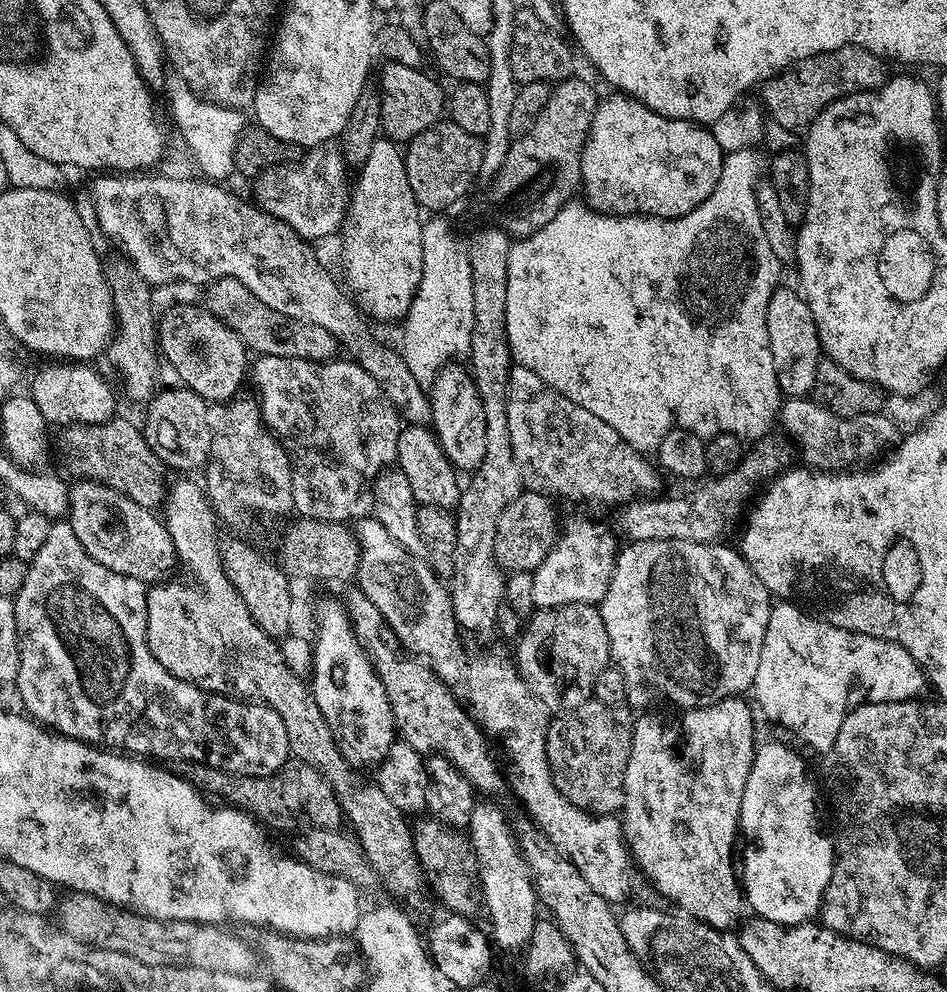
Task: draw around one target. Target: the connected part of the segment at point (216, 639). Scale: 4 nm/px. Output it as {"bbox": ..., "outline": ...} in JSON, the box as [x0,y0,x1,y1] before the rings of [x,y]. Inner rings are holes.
{"bbox":[146,478,426,909],"outline":[[[176,478],[172,480],[167,496],[162,505],[162,519],[170,538],[174,542],[176,559],[188,571],[185,580],[169,579],[167,582],[153,584],[148,588],[146,598],[146,638],[150,646],[150,654],[174,678],[182,678],[182,682],[190,682],[207,692],[217,692],[219,696],[230,696],[259,702],[267,708],[272,708],[282,718],[282,726],[286,726],[286,738],[288,739],[288,751],[293,757],[306,766],[314,766],[326,782],[334,790],[334,794],[340,803],[340,810],[345,821],[352,823],[351,831],[356,840],[362,846],[364,856],[370,862],[370,866],[376,871],[379,881],[385,884],[400,900],[409,904],[409,909],[416,908],[426,896],[426,881],[424,872],[414,850],[414,838],[409,817],[382,790],[377,786],[375,779],[368,780],[363,771],[355,768],[346,758],[342,758],[342,750],[338,750],[338,742],[334,742],[334,734],[330,734],[330,726],[326,726],[326,718],[322,718],[322,710],[318,710],[318,702],[314,702],[314,694],[311,687],[288,665],[286,657],[280,653],[281,645],[272,637],[265,634],[256,625],[254,618],[250,618],[250,610],[246,602],[242,602],[242,594],[234,588],[234,582],[224,569],[224,563],[220,557],[221,537],[216,537],[218,529],[218,517],[212,510],[212,503],[208,500],[207,491],[200,488],[192,481],[192,478]]]}

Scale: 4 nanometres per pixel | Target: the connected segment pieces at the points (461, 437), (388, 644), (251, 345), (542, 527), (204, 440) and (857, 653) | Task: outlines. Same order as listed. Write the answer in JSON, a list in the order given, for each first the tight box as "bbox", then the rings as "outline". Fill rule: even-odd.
[{"bbox":[430,362,486,474],"outline":[[[453,362],[440,369],[436,383],[431,385],[430,399],[432,401],[431,429],[436,433],[438,442],[446,454],[446,458],[456,467],[457,473],[472,474],[482,466],[482,458],[486,455],[486,414],[482,414],[482,398],[478,398],[476,383],[472,380],[471,371],[467,367],[459,368],[459,363]]]},{"bbox":[346,590,498,794],"outline":[[[359,590],[353,591],[354,594],[349,600],[346,600],[348,617],[352,619],[352,628],[356,636],[360,639],[360,644],[364,647],[364,653],[370,658],[378,678],[382,678],[382,686],[386,686],[386,698],[390,698],[390,706],[394,714],[394,722],[399,739],[405,740],[414,750],[422,754],[431,754],[434,756],[445,756],[468,781],[471,782],[477,793],[488,794],[498,782],[498,772],[493,758],[488,750],[485,733],[479,724],[472,718],[472,713],[457,700],[456,695],[448,689],[445,684],[437,678],[435,672],[428,667],[425,661],[415,657],[390,630],[386,618],[378,614],[378,606],[366,598],[366,594]]]},{"bbox":[203,277,338,362],"outline":[[[230,277],[218,278],[207,285],[203,292],[203,307],[214,314],[214,318],[226,322],[226,326],[230,326],[230,330],[234,330],[234,334],[242,338],[244,347],[253,353],[278,358],[302,358],[314,362],[337,359],[338,343],[334,334],[330,334],[322,326],[295,321],[285,314],[278,314],[266,306],[265,302],[260,302],[242,282]]]},{"bbox":[496,490,562,573],"outline":[[[525,490],[520,493],[498,520],[496,531],[496,561],[501,568],[509,573],[513,572],[535,572],[537,566],[550,554],[550,550],[556,544],[556,537],[560,535],[562,528],[556,525],[556,508],[551,499],[543,492]]]},{"bbox":[142,386,213,474],"outline":[[[175,386],[157,391],[147,401],[148,413],[144,416],[142,431],[150,450],[163,462],[165,469],[177,468],[177,473],[192,474],[195,468],[203,469],[208,464],[210,442],[212,441],[213,417],[208,417],[209,401],[204,400],[194,390]]]},{"bbox":[750,602,926,754],"outline":[[[776,602],[773,603],[772,609],[770,610],[770,622],[766,622],[766,638],[762,638],[762,655],[758,657],[758,674],[754,674],[754,682],[750,689],[751,695],[756,695],[754,704],[761,717],[764,715],[768,720],[777,720],[786,731],[793,732],[802,743],[809,744],[814,751],[820,752],[819,754],[826,754],[834,746],[834,738],[838,738],[838,730],[842,730],[842,722],[846,722],[848,715],[853,712],[859,704],[915,700],[923,693],[920,691],[926,688],[924,671],[916,665],[914,658],[902,646],[898,646],[889,640],[874,638],[870,634],[858,634],[850,630],[842,630],[838,626],[827,624],[825,620],[821,620],[815,615],[809,614],[809,616],[807,616],[799,607],[803,608],[796,602]]]}]

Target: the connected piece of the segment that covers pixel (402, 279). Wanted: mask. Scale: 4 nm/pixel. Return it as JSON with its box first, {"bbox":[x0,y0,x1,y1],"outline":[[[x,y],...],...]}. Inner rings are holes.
{"bbox":[342,138,422,321],"outline":[[[378,138],[370,146],[370,154],[359,165],[360,177],[355,177],[354,189],[348,208],[348,219],[342,229],[344,236],[344,278],[343,283],[352,300],[365,317],[376,320],[403,321],[408,307],[418,290],[422,278],[422,209],[410,190],[406,179],[406,166],[401,145],[395,140]]]}

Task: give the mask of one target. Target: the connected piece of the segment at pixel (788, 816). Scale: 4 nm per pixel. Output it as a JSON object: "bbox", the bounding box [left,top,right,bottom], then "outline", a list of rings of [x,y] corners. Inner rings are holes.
{"bbox":[740,744,836,924],"outline":[[[764,744],[757,747],[754,754],[754,762],[750,766],[750,778],[746,778],[746,790],[742,790],[742,810],[740,811],[740,832],[742,833],[742,848],[744,844],[744,868],[742,864],[742,892],[746,897],[749,909],[753,908],[755,915],[761,920],[778,922],[779,924],[807,924],[820,911],[820,904],[824,901],[826,886],[830,882],[832,867],[836,861],[836,845],[833,837],[824,833],[820,825],[820,816],[816,813],[816,788],[812,785],[812,776],[804,765],[804,760],[792,748],[784,744]]]}

